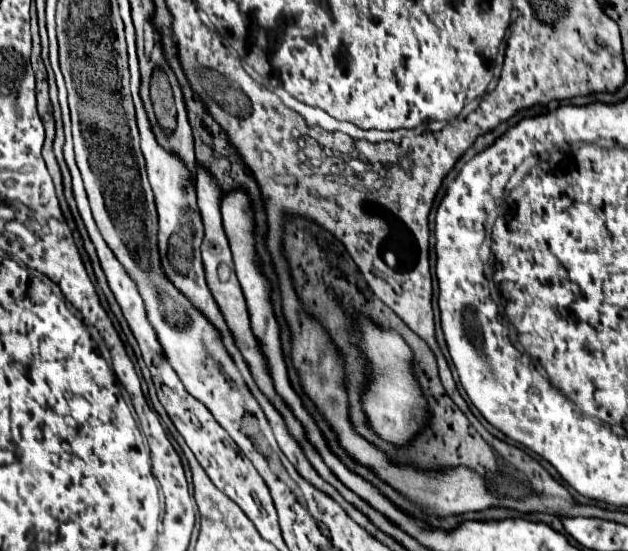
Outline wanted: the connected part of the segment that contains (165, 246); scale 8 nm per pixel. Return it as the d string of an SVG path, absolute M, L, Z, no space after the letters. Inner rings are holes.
M139 98L139 102L133 100L133 104L135 104L135 108L139 108L137 126L141 130L141 148L145 154L149 182L153 184L153 190L155 190L155 206L159 206L159 248L161 248L163 268L169 274L169 282L173 282L177 286L177 290L181 290L181 294L185 294L201 310L201 314L205 314L205 318L209 318L209 322L213 322L213 326L217 326L217 330L221 330L221 342L225 342L225 350L229 350L229 356L233 360L243 360L243 356L239 356L239 350L233 344L231 332L229 332L217 304L213 302L213 296L211 296L205 276L203 276L205 272L203 272L201 250L199 250L201 240L203 240L203 222L201 222L201 214L197 208L197 194L195 194L191 176L177 156L165 152L157 144L151 124L147 122L141 98ZM187 206L191 206L191 208L187 208Z

